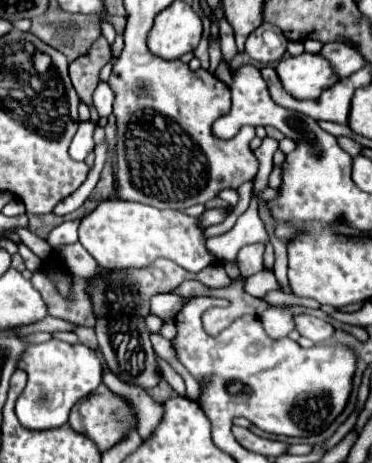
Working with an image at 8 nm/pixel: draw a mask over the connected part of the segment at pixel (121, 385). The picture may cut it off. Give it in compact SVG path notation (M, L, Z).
M96 351L100 361L102 361L102 377L104 377L104 383L108 385L110 391L114 391L116 395L124 397L126 401L132 403L134 407L134 413L136 413L136 419L138 419L138 433L142 439L148 439L154 429L158 427L162 415L164 415L164 407L162 403L154 401L146 389L138 387L138 385L130 385L130 383L124 383L122 379L118 379L118 375L114 371L110 371L110 367L106 365L106 361L102 359L100 351Z

